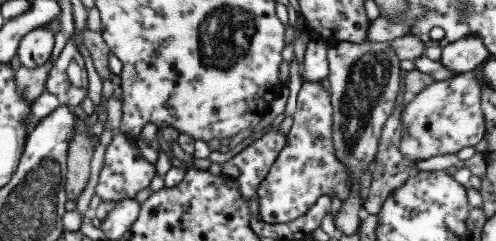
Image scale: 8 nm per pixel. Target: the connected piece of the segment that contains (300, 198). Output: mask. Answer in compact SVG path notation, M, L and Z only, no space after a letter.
M319 80L303 82L296 103L293 124L286 134L286 144L279 151L256 193L259 197L260 217L265 223L292 222L305 215L320 196L337 194L339 200L345 202L351 194L349 186L353 173L337 158L333 149L333 105L329 90Z

